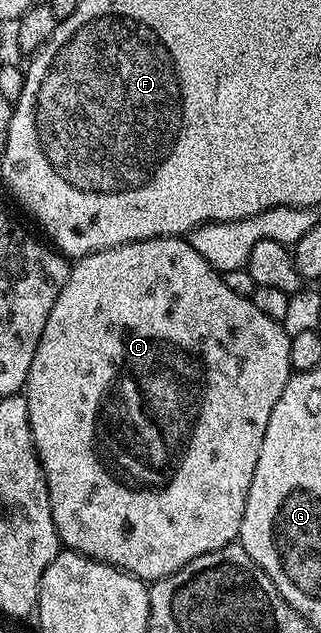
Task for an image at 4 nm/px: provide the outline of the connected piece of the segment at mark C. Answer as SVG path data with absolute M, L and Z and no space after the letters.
M186 237L150 238L149 240L126 242L120 246L86 254L83 258L78 259L72 265L69 272L69 280L65 280L65 288L61 288L57 300L53 300L53 309L49 312L49 320L45 320L45 328L41 331L41 340L37 344L37 352L33 352L33 364L29 364L29 376L25 387L29 428L31 429L39 463L43 469L45 484L49 488L49 508L53 512L53 524L57 528L57 536L60 543L66 549L75 550L87 558L104 562L110 566L116 566L118 570L132 574L135 578L142 578L148 584L177 572L182 566L189 564L189 560L193 560L205 552L213 552L217 548L225 548L232 545L239 537L241 520L245 516L245 504L249 496L249 484L253 484L253 472L257 468L257 456L261 452L261 440L265 440L265 428L269 428L269 416L273 416L273 404L277 404L277 400L281 400L281 392L293 373L289 364L290 343L291 335L285 332L283 323L277 320L269 320L269 316L264 316L251 303L250 298L237 296L237 292L229 289L225 285L222 273L213 269L209 264L209 260L205 260L201 256L201 252L197 252L197 248L193 248Z

